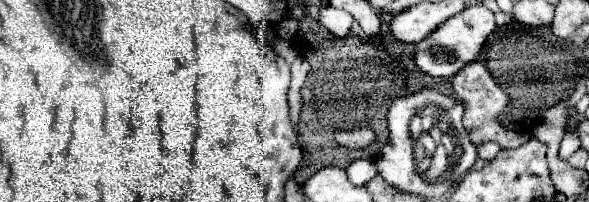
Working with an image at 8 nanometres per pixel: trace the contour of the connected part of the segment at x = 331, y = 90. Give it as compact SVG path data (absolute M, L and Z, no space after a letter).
M304 16L298 20L298 34L294 38L294 44L296 44L296 50L310 64L310 70L308 70L308 76L304 82L304 94L302 94L304 108L302 108L302 132L300 132L300 138L306 146L308 156L310 156L310 164L294 174L294 180L302 186L310 176L314 176L314 172L318 172L324 166L348 168L356 158L366 158L366 156L374 154L374 150L352 152L348 148L342 148L334 138L336 130L352 130L352 128L370 126L376 132L374 148L378 150L380 146L384 146L388 140L388 124L386 124L386 110L390 108L388 104L394 100L394 96L400 98L400 96L408 94L408 90L406 90L404 68L396 60L392 60L392 56L384 48L380 48L380 46L376 48L372 44L372 40L360 42L360 38L354 32L350 32L344 38L338 38L332 32L326 32L326 28L318 26L310 16Z

